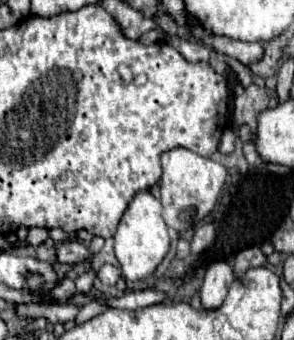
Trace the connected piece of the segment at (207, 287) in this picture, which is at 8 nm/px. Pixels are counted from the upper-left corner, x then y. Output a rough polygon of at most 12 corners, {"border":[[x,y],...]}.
{"border":[[228,263],[208,267],[200,301],[202,309],[218,309],[234,281]]}

